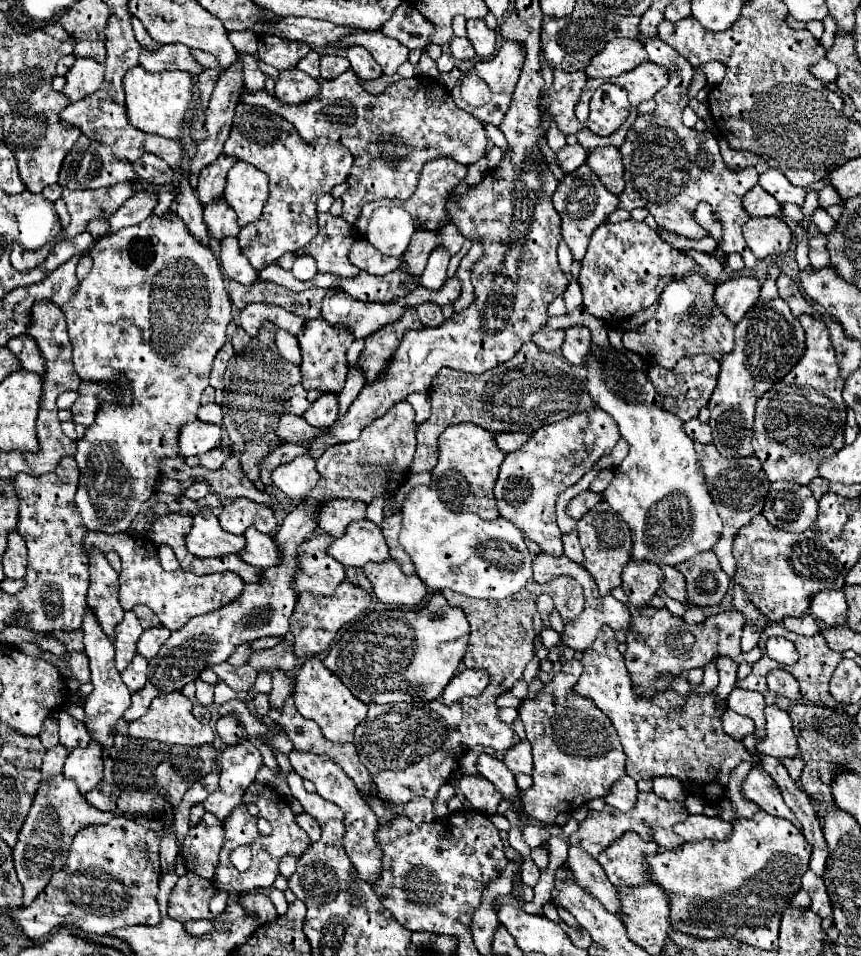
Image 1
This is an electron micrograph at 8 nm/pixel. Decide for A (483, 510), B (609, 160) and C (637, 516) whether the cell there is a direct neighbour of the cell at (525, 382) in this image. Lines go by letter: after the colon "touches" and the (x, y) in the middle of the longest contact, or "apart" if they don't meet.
A: touches (452, 425)
B: apart
C: touches (586, 387)

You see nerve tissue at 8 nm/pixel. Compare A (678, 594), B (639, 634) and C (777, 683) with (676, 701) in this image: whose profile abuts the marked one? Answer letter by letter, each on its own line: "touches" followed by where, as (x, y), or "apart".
A: apart
B: touches (632, 685)
C: apart

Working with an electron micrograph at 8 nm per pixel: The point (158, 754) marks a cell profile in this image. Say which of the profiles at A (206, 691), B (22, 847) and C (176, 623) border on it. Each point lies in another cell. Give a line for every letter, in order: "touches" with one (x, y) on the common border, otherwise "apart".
A: apart
B: touches (119, 810)
C: apart

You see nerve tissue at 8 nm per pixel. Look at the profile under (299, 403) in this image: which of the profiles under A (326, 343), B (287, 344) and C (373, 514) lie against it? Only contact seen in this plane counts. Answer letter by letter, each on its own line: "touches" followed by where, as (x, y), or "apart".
A: touches (310, 389)
B: apart
C: apart

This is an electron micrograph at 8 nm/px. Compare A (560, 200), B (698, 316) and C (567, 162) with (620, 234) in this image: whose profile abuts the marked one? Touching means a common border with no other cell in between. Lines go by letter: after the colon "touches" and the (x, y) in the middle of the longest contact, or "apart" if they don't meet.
A: touches (588, 240)
B: touches (682, 277)
C: apart

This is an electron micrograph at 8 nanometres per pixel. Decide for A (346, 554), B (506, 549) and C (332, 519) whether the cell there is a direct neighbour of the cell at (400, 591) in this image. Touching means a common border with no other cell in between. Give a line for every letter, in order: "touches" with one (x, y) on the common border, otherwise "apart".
A: touches (375, 561)
B: touches (422, 582)
C: apart

